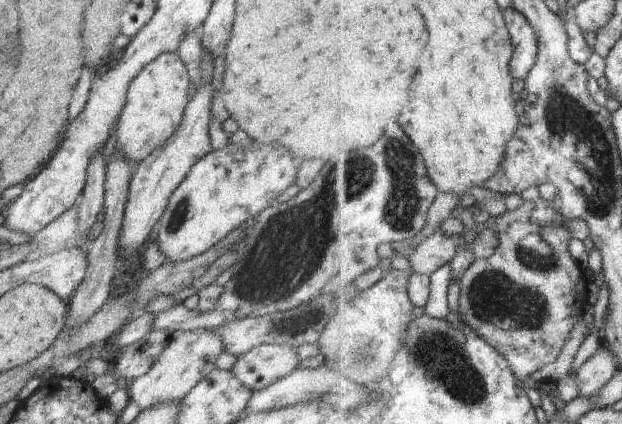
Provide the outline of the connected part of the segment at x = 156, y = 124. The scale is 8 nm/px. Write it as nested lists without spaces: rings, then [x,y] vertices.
[[[179,52],[162,53],[146,65],[128,87],[126,105],[118,120],[114,151],[122,153],[122,157],[126,157],[130,165],[144,163],[148,155],[160,149],[174,135],[184,117],[189,100],[190,80],[178,54]]]

